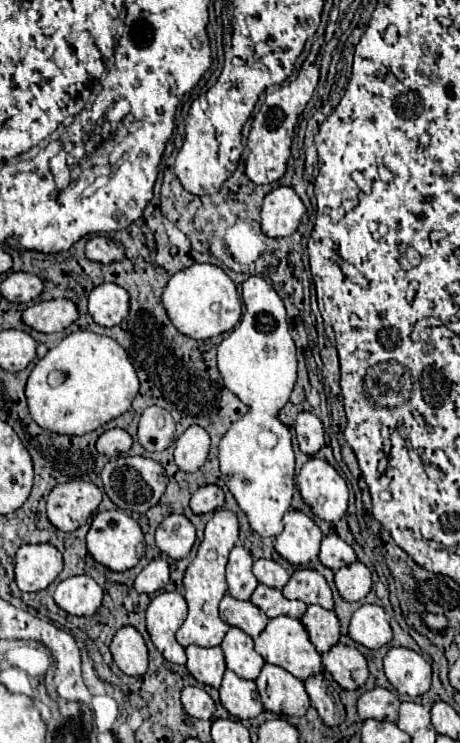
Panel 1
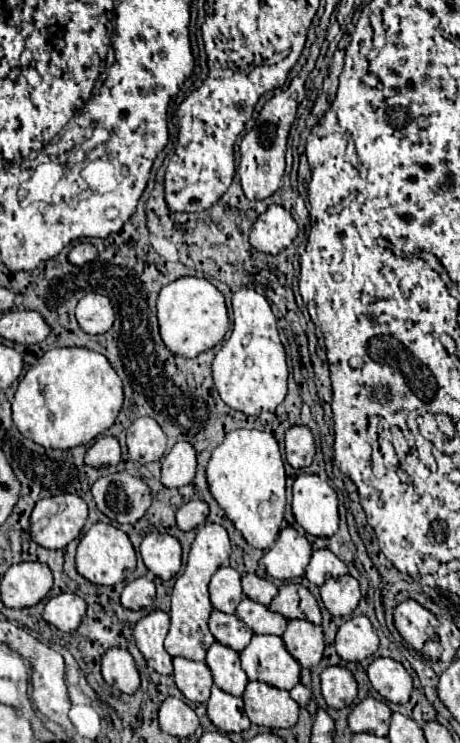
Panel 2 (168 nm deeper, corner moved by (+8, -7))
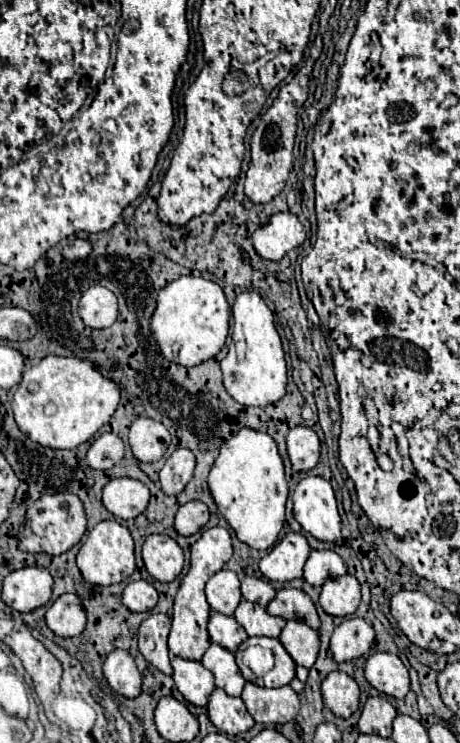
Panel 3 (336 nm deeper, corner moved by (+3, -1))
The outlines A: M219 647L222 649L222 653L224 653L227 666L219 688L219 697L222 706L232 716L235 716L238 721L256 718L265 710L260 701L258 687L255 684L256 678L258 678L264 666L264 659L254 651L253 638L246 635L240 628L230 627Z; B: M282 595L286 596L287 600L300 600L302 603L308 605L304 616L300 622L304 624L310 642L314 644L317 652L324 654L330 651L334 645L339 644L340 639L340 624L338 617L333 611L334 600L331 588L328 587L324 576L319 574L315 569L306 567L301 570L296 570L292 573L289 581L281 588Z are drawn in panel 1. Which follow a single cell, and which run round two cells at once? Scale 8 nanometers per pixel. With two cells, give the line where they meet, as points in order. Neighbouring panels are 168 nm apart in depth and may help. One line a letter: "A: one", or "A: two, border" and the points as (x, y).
A: two, border (226, 669), (231, 670), (243, 679), (254, 681)
B: two, border (308, 605), (316, 603), (332, 610)

